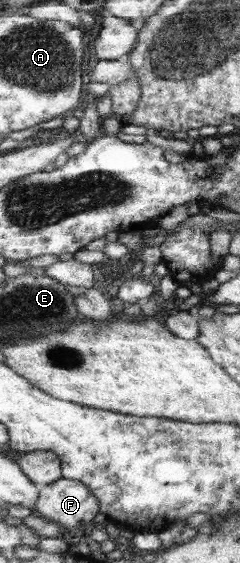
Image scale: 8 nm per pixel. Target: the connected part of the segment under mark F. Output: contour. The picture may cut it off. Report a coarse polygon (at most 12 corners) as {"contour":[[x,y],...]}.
{"contour":[[63,477],[41,486],[37,515],[63,528],[94,522],[100,500]]}

